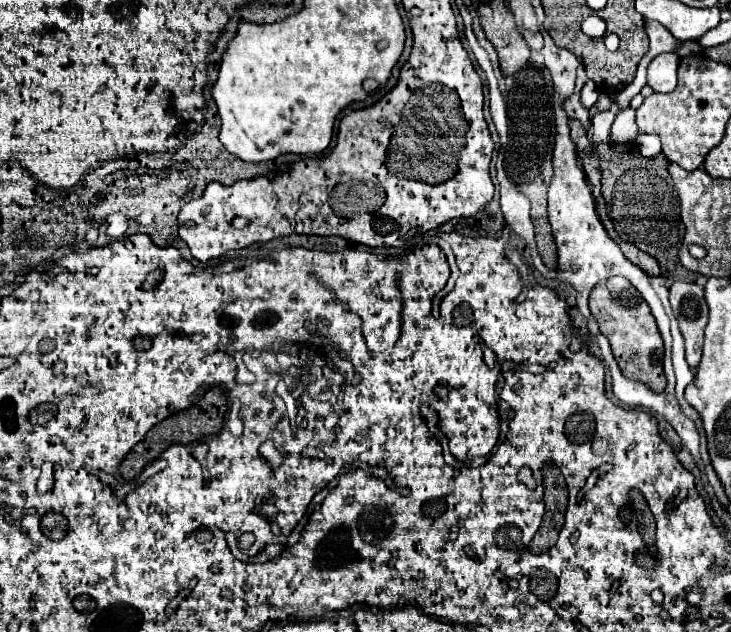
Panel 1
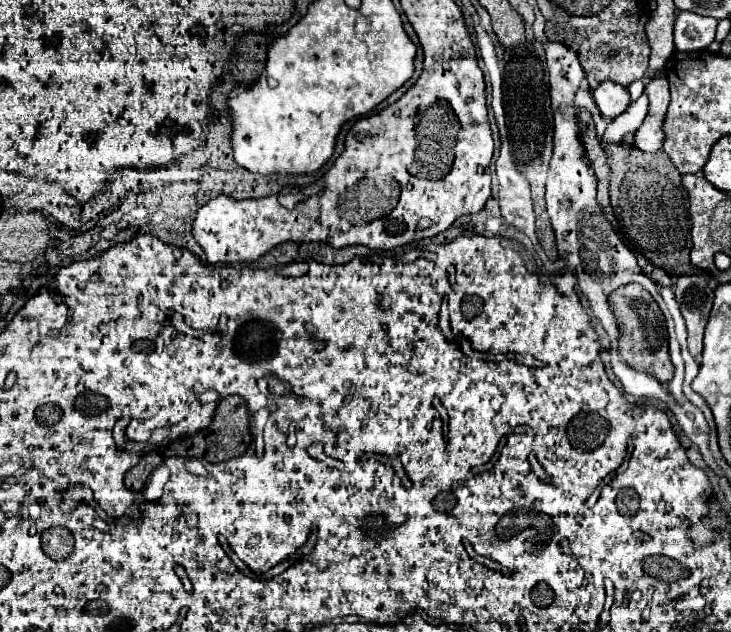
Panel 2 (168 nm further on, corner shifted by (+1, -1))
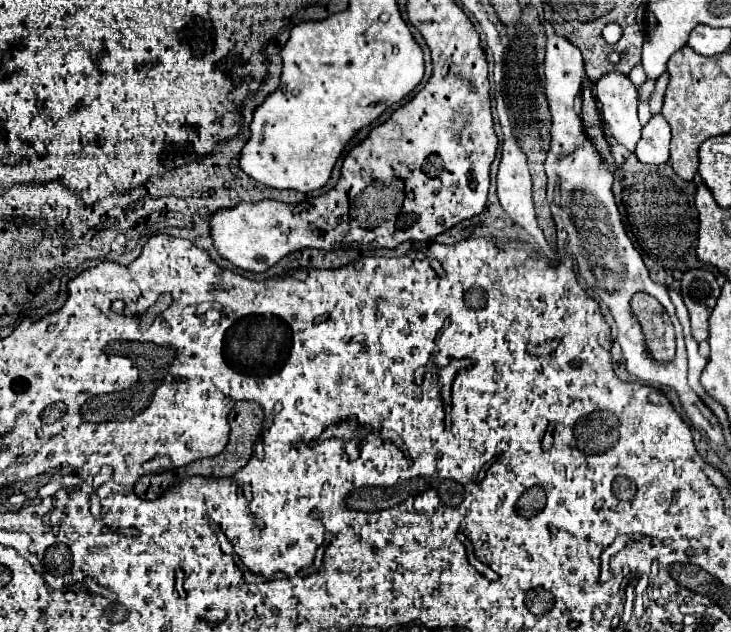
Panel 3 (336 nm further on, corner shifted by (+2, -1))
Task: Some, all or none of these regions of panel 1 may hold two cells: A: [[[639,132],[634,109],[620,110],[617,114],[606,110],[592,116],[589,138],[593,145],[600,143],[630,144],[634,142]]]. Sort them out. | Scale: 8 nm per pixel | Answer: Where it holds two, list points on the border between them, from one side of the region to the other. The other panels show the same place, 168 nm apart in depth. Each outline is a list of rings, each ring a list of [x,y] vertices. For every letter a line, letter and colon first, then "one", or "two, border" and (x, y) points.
A: two, border (616, 114), (610, 126), (611, 142)

